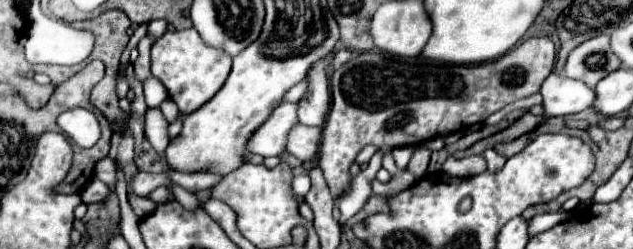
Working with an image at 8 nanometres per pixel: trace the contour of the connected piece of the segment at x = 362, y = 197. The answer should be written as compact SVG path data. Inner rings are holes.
M378 149L374 153L374 157L370 159L368 167L352 179L350 191L344 197L340 197L340 201L338 201L338 209L340 209L340 219L338 221L340 223L348 221L354 213L358 213L364 207L364 203L368 201L368 197L372 195L370 181L376 177L376 171L382 167L382 157L384 157L384 153Z

